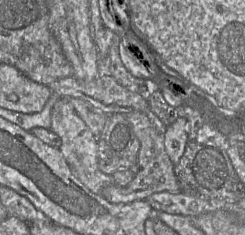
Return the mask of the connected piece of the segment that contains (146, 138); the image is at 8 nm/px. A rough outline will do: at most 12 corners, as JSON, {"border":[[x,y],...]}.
{"border":[[150,109],[125,114],[140,142],[128,186],[109,185],[110,203],[180,193],[164,145],[167,127]]}

